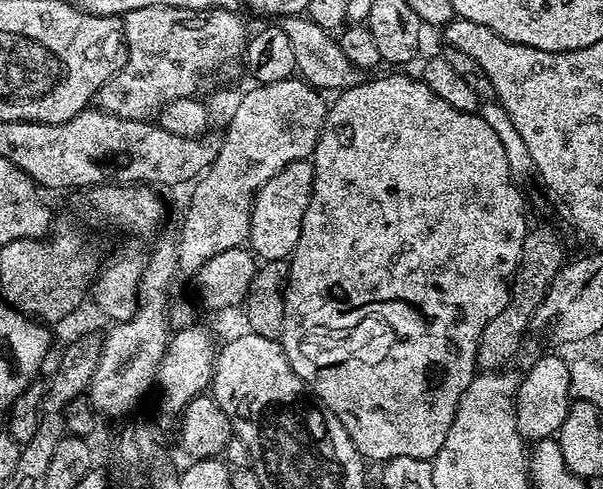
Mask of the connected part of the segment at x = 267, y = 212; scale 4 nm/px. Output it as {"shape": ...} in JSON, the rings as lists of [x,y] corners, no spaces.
{"shape":[[[309,159],[293,160],[271,180],[257,188],[250,206],[248,247],[259,261],[286,260],[298,241],[300,208],[294,203],[305,201],[314,181],[314,166]]]}

